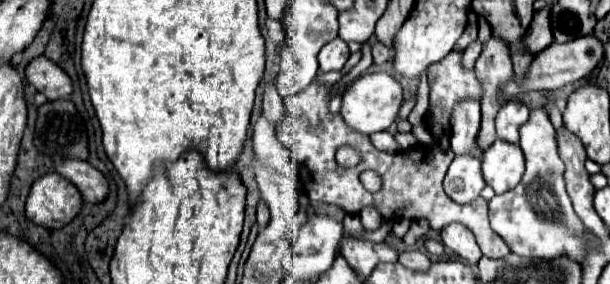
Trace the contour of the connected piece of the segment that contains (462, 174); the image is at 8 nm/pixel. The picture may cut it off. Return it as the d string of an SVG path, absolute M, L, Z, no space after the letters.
M457 158L451 162L445 176L445 192L451 200L459 204L471 204L481 196L485 188L485 180L481 174L481 160L473 158Z

